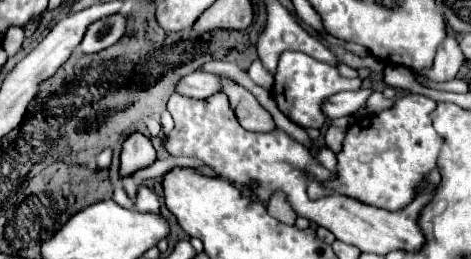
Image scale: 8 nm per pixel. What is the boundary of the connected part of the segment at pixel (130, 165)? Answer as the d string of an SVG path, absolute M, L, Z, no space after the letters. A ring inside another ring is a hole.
M134 133L124 141L120 161L120 177L130 177L140 169L150 167L156 161L156 151L148 137Z

